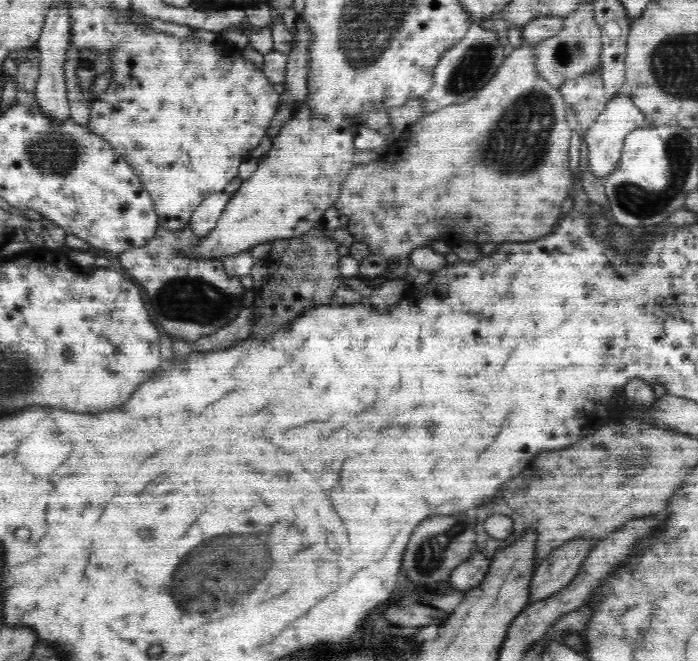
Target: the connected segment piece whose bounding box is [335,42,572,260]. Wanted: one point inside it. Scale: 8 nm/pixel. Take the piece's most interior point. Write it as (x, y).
(455, 167)

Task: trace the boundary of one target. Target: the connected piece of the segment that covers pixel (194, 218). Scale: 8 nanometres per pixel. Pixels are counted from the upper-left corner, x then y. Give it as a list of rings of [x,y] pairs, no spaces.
[[[226,192],[210,194],[208,198],[204,198],[191,216],[189,227],[192,232],[199,237],[208,234],[216,226],[218,218],[220,218],[230,198],[231,196]]]

